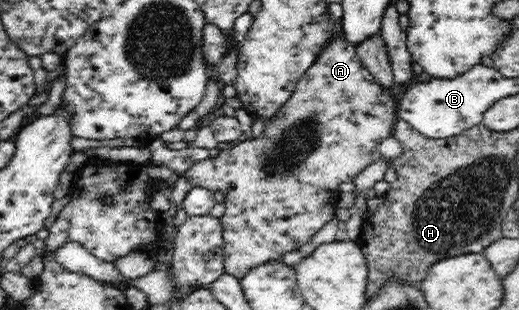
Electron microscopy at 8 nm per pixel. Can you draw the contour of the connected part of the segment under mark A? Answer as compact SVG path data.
M337 33L332 35L332 41L320 51L318 60L306 72L305 75L296 83L295 91L290 95L290 99L280 107L280 111L270 117L265 123L265 128L259 137L250 137L245 141L237 141L228 151L220 151L214 158L206 158L193 163L184 173L185 177L190 180L192 187L205 187L211 192L221 191L224 193L224 205L226 212L219 219L222 222L222 233L224 245L221 250L225 272L235 275L237 278L244 277L252 267L266 263L270 260L280 258L288 251L300 249L302 245L308 243L315 233L318 233L337 211L337 198L339 196L338 185L340 183L354 181L356 175L368 165L378 161L381 157L379 145L383 139L393 135L393 129L397 122L397 105L392 99L390 90L378 84L369 70L361 63L360 56L357 54L356 45L346 42L342 36Z

